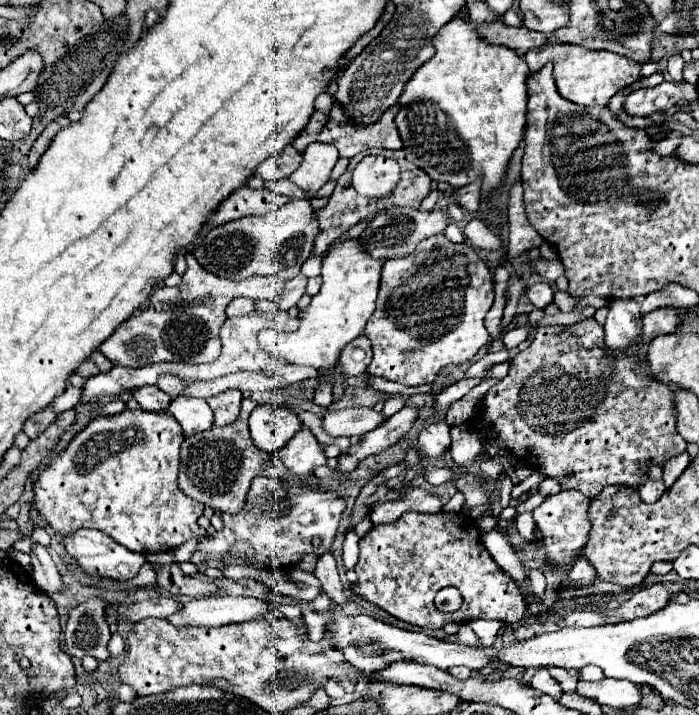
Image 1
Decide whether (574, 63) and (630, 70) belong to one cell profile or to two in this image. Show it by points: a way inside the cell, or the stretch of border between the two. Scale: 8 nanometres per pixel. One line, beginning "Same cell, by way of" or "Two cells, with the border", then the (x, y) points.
Same cell, by way of (602, 75)

